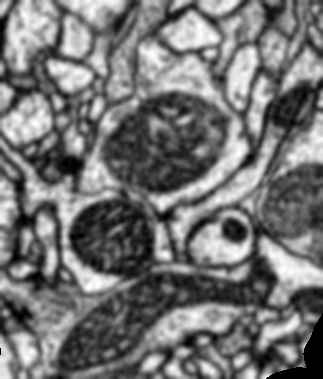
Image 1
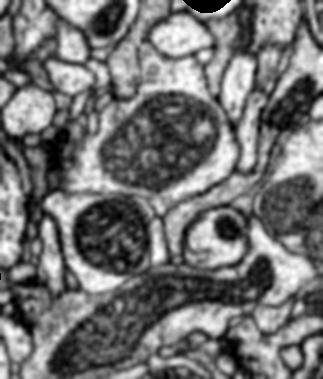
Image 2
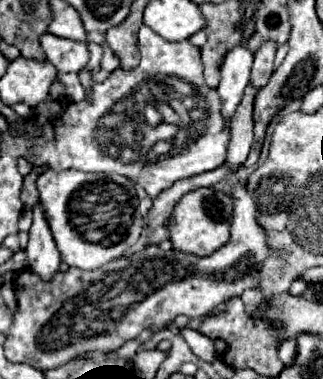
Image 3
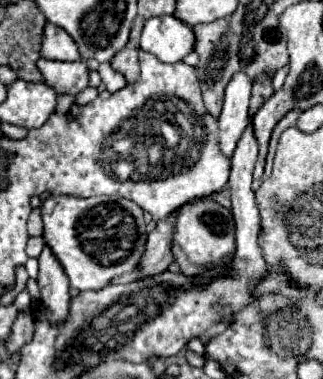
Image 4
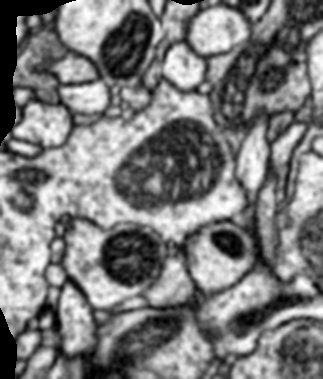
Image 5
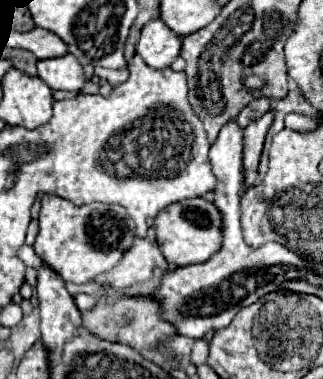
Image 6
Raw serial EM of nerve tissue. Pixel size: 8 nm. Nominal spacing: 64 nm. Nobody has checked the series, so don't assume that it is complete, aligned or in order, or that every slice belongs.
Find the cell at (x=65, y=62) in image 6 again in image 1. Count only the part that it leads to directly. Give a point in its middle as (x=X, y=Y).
(x=73, y=78)

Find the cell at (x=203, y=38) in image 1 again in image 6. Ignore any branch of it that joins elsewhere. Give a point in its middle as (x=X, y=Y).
(x=159, y=47)

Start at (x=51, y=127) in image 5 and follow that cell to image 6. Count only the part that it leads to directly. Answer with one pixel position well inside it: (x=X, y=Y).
(x=28, y=100)

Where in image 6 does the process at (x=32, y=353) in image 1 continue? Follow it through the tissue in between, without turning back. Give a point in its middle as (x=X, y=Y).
(x=10, y=316)

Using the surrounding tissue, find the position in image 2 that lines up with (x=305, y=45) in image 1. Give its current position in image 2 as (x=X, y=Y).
(x=304, y=47)

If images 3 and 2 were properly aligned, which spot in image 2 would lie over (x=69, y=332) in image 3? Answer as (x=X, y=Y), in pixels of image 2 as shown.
(x=83, y=355)

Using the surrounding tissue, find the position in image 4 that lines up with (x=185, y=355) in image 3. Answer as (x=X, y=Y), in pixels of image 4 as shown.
(x=199, y=373)

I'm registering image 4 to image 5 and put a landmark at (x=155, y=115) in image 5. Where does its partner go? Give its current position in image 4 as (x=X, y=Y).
(x=134, y=93)

